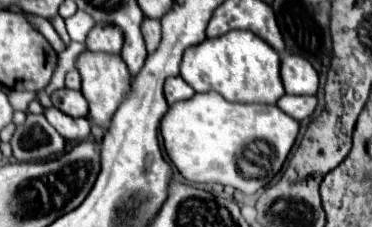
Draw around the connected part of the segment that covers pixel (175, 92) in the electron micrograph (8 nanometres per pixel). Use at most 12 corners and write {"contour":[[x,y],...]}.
{"contour":[[168,77],[168,105],[190,99],[194,89],[182,77]]}

